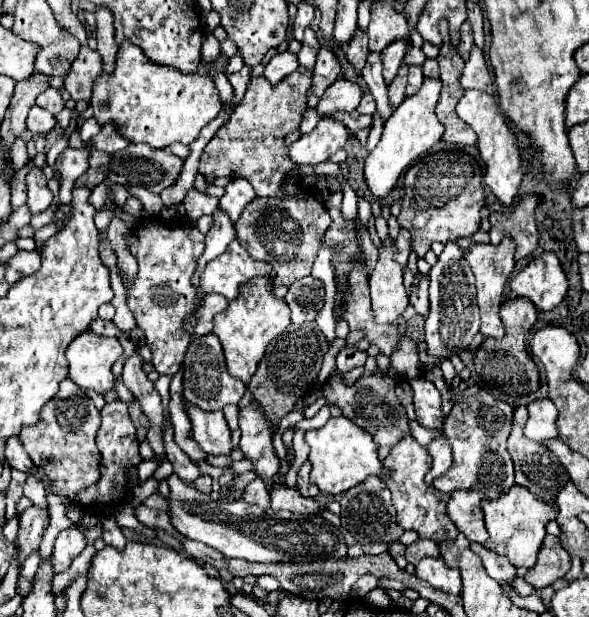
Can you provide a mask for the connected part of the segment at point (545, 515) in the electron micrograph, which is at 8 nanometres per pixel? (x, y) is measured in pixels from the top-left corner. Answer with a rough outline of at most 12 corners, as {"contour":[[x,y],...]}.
{"contour":[[515,485],[483,501],[485,547],[533,567],[555,505]]}

